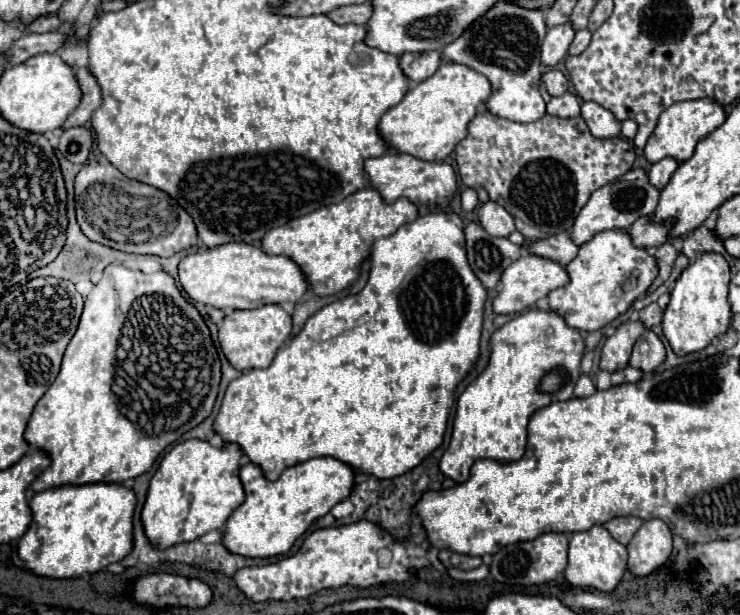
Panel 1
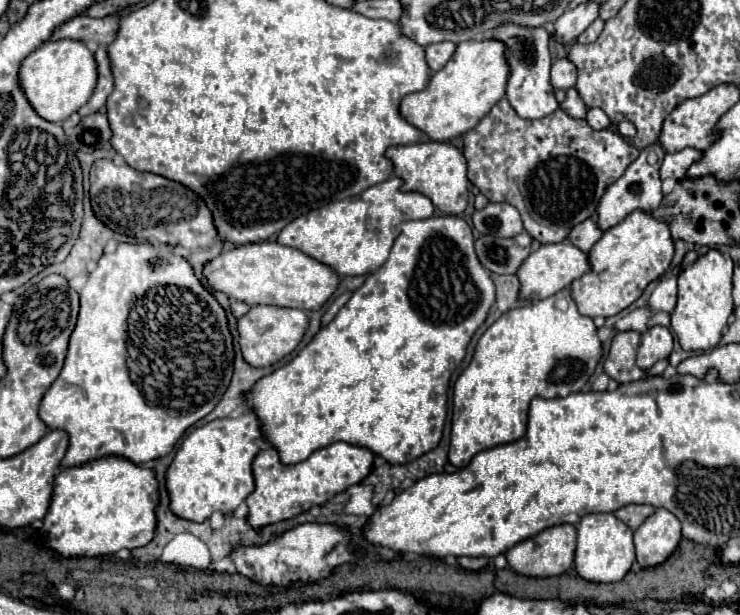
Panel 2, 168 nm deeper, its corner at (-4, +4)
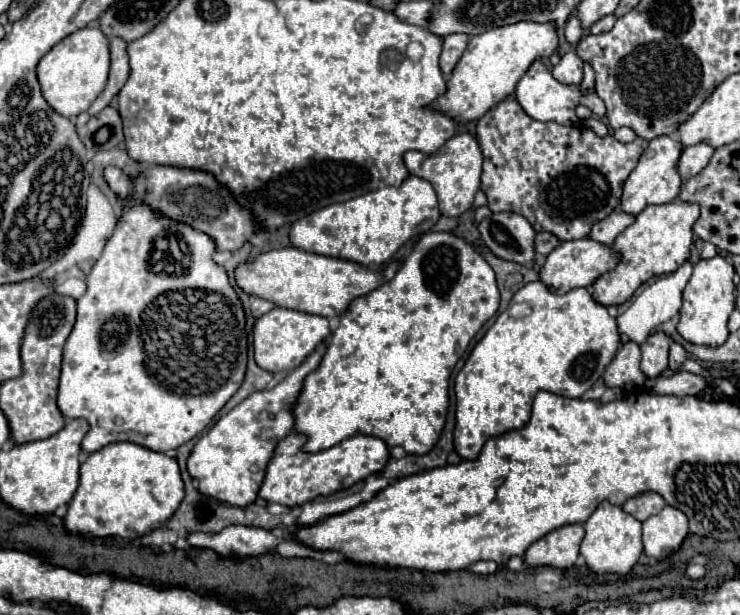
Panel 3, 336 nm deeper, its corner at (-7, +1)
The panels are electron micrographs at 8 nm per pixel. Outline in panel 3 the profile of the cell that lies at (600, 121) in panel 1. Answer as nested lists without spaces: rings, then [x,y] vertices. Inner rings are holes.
[[[535,61],[535,63],[529,67],[529,71],[525,73],[525,77],[517,83],[517,91],[515,91],[515,93],[517,93],[519,105],[525,109],[525,113],[527,113],[529,117],[537,119],[537,121],[555,121],[555,123],[559,123],[559,125],[579,127],[579,125],[583,125],[583,121],[581,121],[581,119],[577,117],[577,113],[575,113],[575,107],[577,107],[577,105],[589,107],[597,117],[603,117],[603,115],[605,115],[605,105],[603,105],[603,101],[599,99],[599,95],[597,95],[593,89],[581,91],[579,85],[563,85],[563,83],[559,83],[559,81],[551,75],[549,67],[547,67],[543,61]]]

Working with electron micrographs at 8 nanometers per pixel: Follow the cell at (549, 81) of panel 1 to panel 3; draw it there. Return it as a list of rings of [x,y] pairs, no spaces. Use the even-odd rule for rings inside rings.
[[[569,51],[561,57],[561,63],[551,69],[551,75],[567,85],[579,85],[583,79],[583,61],[575,51]]]

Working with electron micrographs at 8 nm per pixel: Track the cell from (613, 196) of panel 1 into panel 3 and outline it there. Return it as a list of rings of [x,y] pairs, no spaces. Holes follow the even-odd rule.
[[[661,135],[649,141],[649,147],[641,155],[637,167],[631,171],[629,179],[625,181],[623,187],[623,197],[621,197],[621,209],[633,215],[639,215],[647,205],[661,205],[661,203],[671,203],[677,199],[681,191],[681,175],[677,171],[677,161],[681,157],[683,145],[677,137]]]

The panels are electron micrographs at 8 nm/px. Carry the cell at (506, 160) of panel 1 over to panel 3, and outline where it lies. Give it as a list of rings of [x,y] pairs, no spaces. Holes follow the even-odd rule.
[[[505,99],[493,109],[489,109],[477,121],[477,137],[483,147],[483,177],[481,177],[481,191],[489,199],[489,209],[493,213],[513,211],[521,213],[535,231],[551,231],[561,241],[569,239],[583,239],[589,235],[591,227],[605,219],[611,211],[621,205],[621,191],[623,183],[627,181],[629,173],[635,169],[641,153],[647,147],[647,141],[637,137],[633,143],[619,143],[615,137],[597,137],[591,129],[583,127],[563,127],[559,123],[535,121],[531,119],[523,107],[515,99]]]

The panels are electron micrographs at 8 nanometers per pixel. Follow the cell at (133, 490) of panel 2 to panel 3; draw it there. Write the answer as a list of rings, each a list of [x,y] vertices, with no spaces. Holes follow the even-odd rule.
[[[121,441],[91,453],[81,465],[79,487],[69,503],[65,527],[87,537],[141,537],[155,523],[171,519],[185,495],[181,469],[175,457],[151,451],[143,445]]]

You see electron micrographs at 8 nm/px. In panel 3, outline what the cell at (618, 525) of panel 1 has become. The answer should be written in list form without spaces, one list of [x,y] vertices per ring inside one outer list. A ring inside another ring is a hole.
[[[649,491],[649,493],[641,493],[641,495],[635,495],[635,497],[627,499],[627,501],[623,503],[623,509],[625,509],[627,513],[631,513],[635,519],[645,521],[645,519],[651,517],[651,515],[657,515],[665,505],[667,505],[667,503],[665,503],[665,499],[663,499],[659,493]]]

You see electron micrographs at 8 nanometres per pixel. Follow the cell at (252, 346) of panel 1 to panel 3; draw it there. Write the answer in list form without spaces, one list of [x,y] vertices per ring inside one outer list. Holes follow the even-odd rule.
[[[275,307],[263,317],[255,321],[253,327],[253,347],[255,347],[255,361],[261,369],[277,373],[277,371],[293,371],[297,369],[317,345],[321,345],[331,335],[329,321],[321,315],[309,315],[293,309]]]

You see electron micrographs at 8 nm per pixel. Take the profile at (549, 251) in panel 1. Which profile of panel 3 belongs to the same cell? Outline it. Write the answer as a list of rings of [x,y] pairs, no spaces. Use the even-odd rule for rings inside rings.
[[[613,211],[609,217],[605,217],[603,221],[595,223],[595,227],[591,229],[591,239],[603,243],[603,245],[613,245],[615,237],[627,229],[631,223],[635,221],[635,215],[623,213],[623,211]]]

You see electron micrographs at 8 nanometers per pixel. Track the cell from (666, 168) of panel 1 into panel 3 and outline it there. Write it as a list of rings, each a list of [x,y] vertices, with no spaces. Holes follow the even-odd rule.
[[[699,143],[699,145],[691,145],[683,149],[683,155],[679,159],[679,173],[683,179],[689,179],[697,173],[701,173],[701,169],[705,169],[705,165],[709,163],[711,155],[713,155],[713,147]]]

